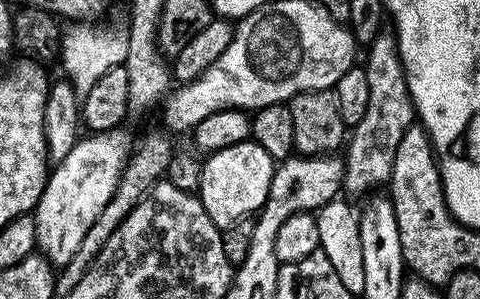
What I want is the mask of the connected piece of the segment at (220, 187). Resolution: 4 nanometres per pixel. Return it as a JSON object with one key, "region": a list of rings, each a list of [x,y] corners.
{"region":[[[252,140],[220,148],[209,155],[202,163],[200,197],[210,219],[225,228],[236,220],[257,215],[266,202],[275,169],[276,159]]]}

